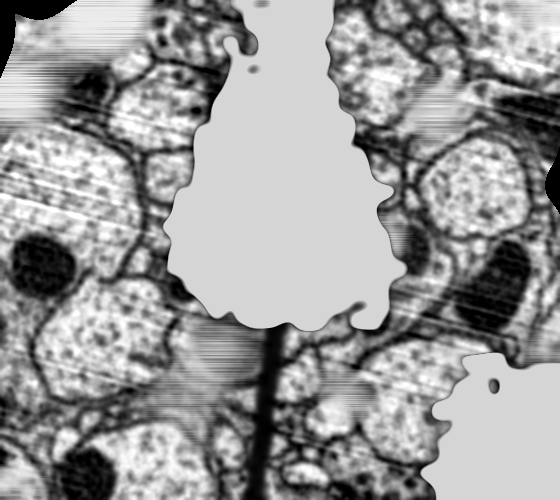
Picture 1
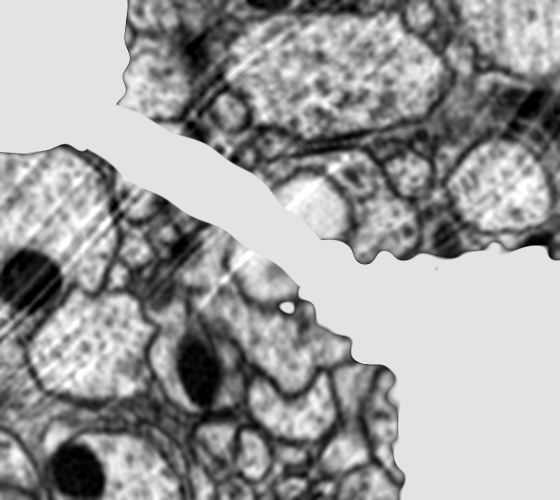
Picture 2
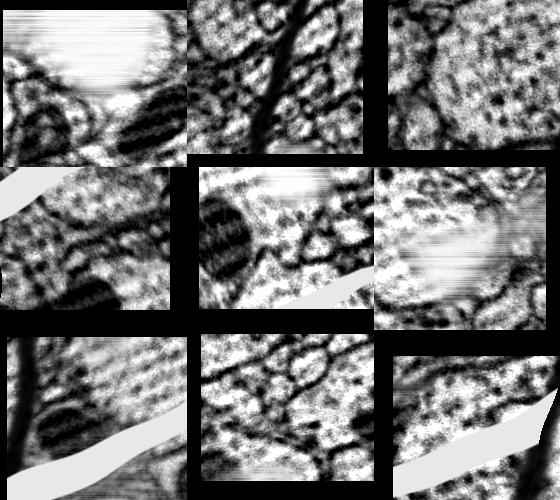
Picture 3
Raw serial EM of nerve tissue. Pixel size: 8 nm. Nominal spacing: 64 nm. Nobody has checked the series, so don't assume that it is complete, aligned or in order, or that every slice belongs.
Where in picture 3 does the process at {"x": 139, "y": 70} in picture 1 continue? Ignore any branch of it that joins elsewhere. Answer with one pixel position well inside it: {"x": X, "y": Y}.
{"x": 307, "y": 367}

